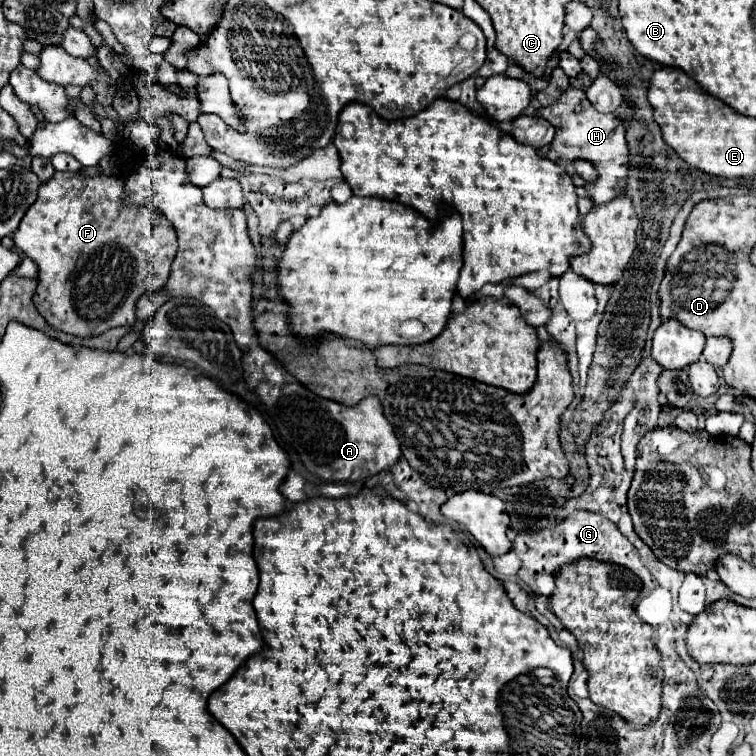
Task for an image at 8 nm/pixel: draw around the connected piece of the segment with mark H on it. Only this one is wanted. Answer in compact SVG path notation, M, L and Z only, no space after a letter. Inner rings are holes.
M569 86L563 90L561 98L547 106L541 108L539 118L549 120L555 126L555 138L551 142L551 150L547 152L547 158L559 164L577 186L587 186L587 194L595 204L603 204L619 196L627 184L627 172L629 172L629 148L625 140L625 124L615 116L615 114L603 114L593 108L593 104L587 100L585 90ZM579 106L583 106L583 112L575 112ZM585 158L593 162L599 170L599 180L597 182L583 182L575 170L573 170L573 160Z

